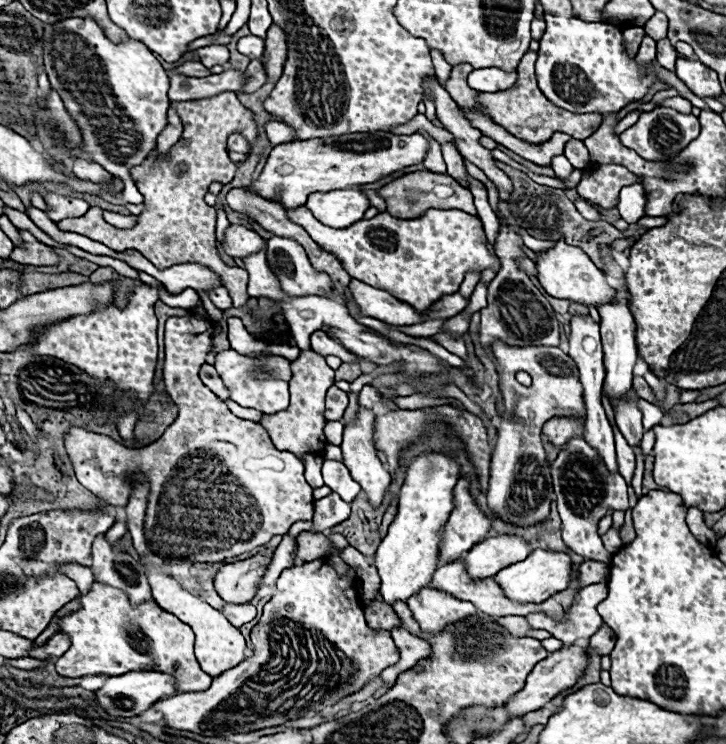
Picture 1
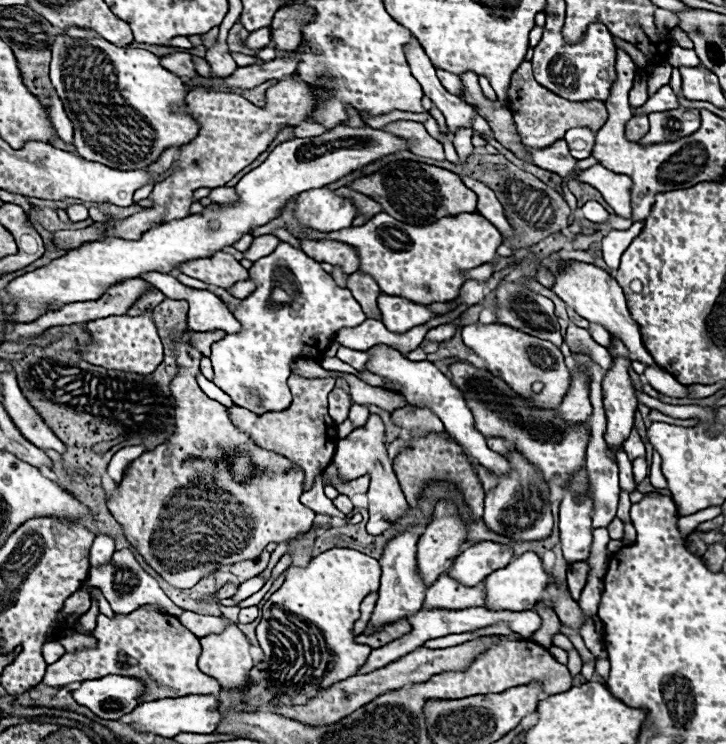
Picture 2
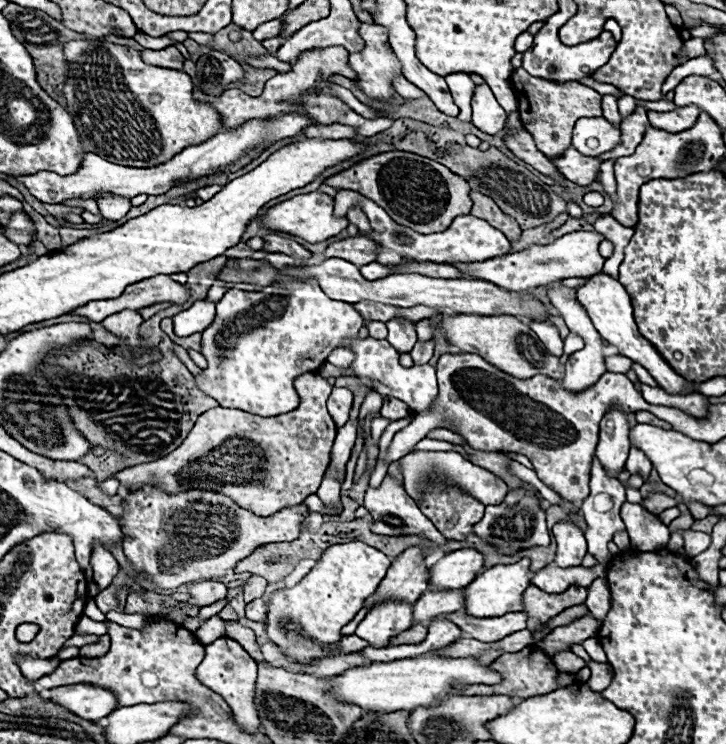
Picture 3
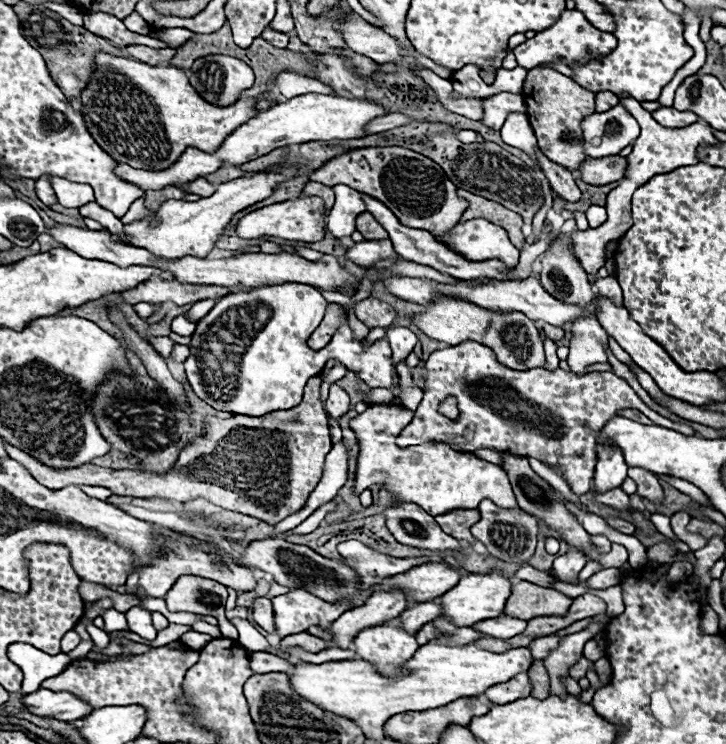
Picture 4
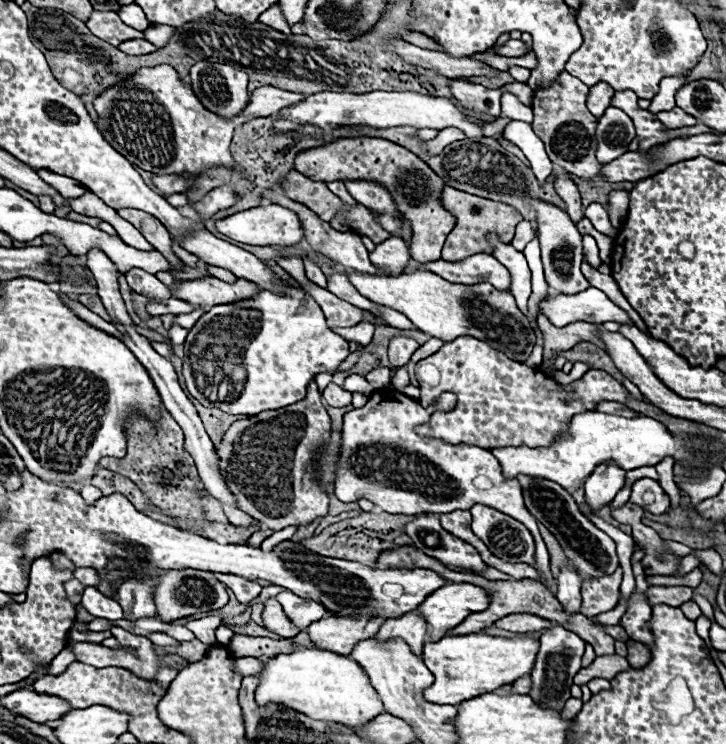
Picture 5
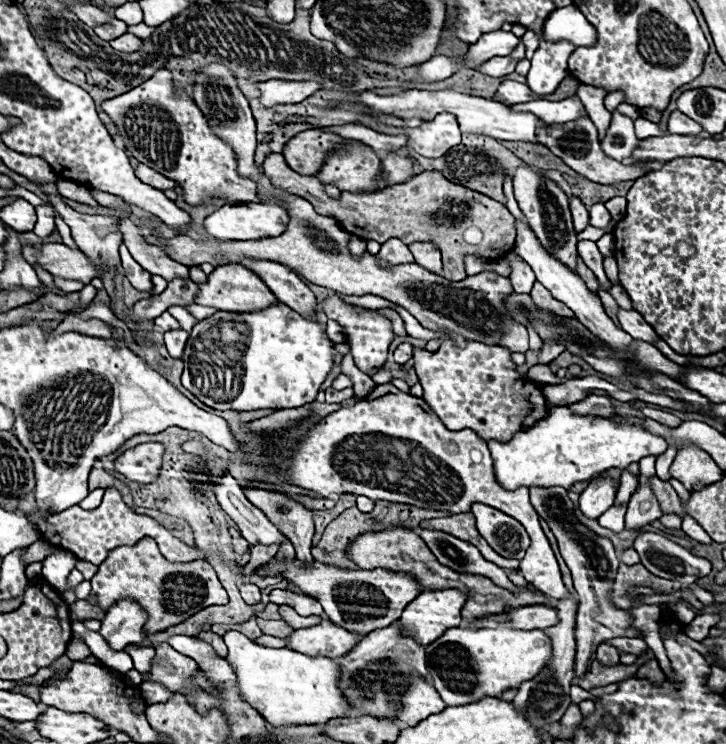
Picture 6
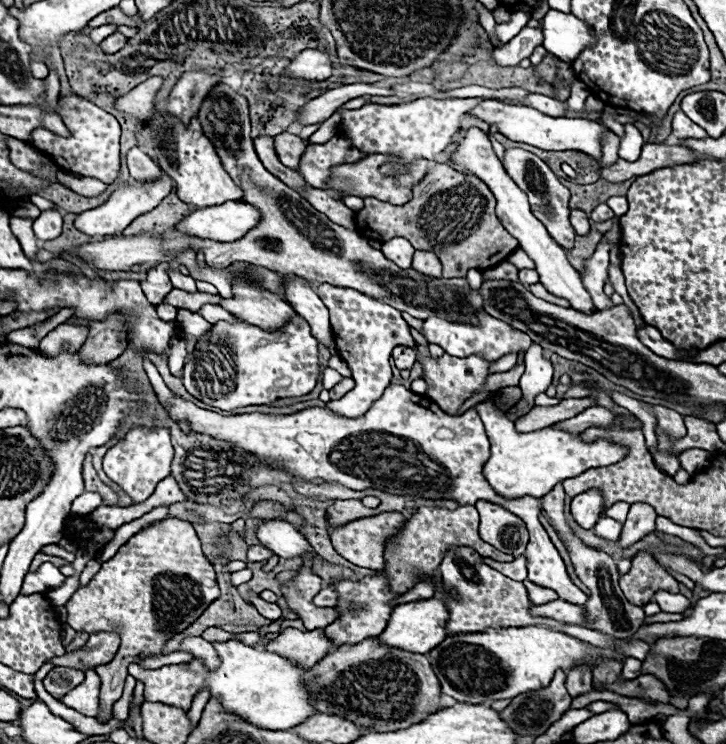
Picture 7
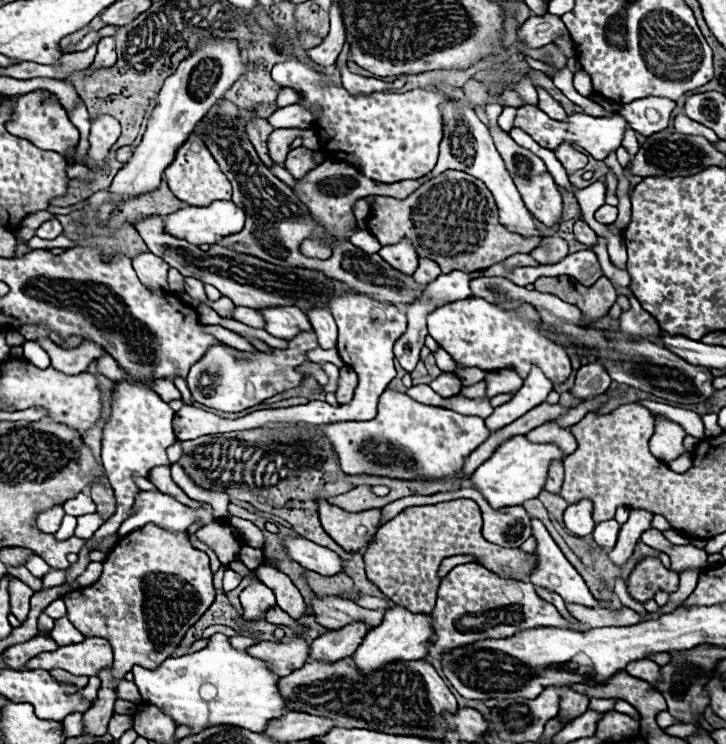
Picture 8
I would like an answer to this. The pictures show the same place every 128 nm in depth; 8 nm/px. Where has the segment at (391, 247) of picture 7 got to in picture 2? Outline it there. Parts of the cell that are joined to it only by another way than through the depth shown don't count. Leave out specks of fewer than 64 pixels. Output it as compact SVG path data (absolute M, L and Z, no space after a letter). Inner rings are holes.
M300 238L300 240L302 240L302 250L318 262L340 264L348 274L360 268L360 258L350 244L338 240L310 240L310 238Z

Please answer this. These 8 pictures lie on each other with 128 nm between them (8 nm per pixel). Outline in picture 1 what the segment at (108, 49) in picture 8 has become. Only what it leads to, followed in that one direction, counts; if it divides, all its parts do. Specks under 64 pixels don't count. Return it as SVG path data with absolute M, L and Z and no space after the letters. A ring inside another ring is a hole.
M184 62L176 68L172 68L170 72L180 72L184 76L208 76L210 74L210 70L206 66L202 66L200 62Z

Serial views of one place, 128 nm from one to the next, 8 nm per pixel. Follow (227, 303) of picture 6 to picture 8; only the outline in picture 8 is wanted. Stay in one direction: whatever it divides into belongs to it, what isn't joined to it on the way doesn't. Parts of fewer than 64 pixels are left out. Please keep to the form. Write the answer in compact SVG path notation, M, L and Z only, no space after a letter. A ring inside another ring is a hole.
M262 308L266 318L266 332L270 332L276 338L292 340L292 336L298 336L302 332L312 332L312 324L300 308Z

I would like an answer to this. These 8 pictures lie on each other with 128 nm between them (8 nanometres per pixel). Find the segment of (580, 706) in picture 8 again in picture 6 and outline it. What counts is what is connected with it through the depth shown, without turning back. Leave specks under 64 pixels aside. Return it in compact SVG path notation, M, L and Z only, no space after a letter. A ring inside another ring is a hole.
M532 488L530 500L532 500L536 512L548 522L550 530L554 532L560 554L572 572L574 588L580 598L578 612L576 612L576 664L574 664L576 678L580 678L590 670L600 642L604 642L608 638L616 638L616 636L642 636L642 634L634 628L634 618L632 618L630 610L616 608L610 602L614 576L620 566L614 546L606 538L596 536L594 532L590 532L586 526L582 526L576 520L574 504L568 500L568 490L566 488L548 488L548 490Z

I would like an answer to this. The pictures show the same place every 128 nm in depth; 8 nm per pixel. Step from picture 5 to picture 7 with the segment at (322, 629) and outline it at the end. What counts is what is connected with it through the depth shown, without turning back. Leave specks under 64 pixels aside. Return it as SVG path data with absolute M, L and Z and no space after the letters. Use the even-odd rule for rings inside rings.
M286 628L278 638L266 644L268 652L280 654L298 668L312 668L312 664L316 664L320 656L326 656L330 648L332 644L322 630L300 632L296 628Z

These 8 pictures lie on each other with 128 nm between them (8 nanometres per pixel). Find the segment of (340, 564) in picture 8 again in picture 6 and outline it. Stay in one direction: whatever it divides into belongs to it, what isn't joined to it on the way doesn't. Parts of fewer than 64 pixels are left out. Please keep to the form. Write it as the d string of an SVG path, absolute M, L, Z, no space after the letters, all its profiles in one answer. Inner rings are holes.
M224 472L220 480L214 480L212 484L216 484L218 490L216 498L222 506L222 510L238 524L242 536L252 544L284 544L288 542L288 536L284 536L276 524L272 524L256 506L252 506L246 496L244 490L240 488L240 484L228 474Z

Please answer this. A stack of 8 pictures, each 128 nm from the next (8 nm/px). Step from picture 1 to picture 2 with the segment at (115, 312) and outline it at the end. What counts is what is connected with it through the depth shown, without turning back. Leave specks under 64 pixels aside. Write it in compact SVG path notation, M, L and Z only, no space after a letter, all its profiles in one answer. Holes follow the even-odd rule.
M152 314L144 316L110 316L92 320L86 324L88 332L94 336L94 346L84 348L84 360L96 366L104 368L116 368L124 372L140 372L148 374L158 368L158 364L164 360L164 346L156 334Z

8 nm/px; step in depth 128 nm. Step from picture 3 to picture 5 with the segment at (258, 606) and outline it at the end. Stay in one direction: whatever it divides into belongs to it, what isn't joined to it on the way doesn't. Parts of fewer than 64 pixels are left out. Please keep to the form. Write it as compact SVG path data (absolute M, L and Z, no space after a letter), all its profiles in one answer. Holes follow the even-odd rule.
M270 598L264 606L266 608L264 608L262 616L264 616L264 626L268 630L280 634L282 638L292 638L292 636L296 636L300 632L300 628L294 626L294 622L284 614L282 606L274 598Z

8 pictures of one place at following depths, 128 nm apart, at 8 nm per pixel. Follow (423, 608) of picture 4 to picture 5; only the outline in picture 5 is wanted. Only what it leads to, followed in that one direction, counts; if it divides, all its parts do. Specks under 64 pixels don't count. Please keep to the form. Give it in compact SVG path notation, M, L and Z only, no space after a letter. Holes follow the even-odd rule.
M408 612L400 618L386 620L380 626L380 630L376 634L376 640L386 642L386 640L394 640L394 638L402 638L410 646L412 654L422 658L422 646L426 642L426 624L424 624L424 620L420 620L420 616L416 616L414 612Z

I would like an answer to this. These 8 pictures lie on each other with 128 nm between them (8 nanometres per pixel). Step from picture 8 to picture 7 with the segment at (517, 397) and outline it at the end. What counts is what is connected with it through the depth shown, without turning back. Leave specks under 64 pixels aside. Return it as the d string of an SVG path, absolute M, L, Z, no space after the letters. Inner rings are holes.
M538 344L528 348L524 356L524 364L526 364L526 372L520 378L522 398L506 412L506 418L512 422L528 414L534 408L536 396L544 394L552 384L552 362L542 358L542 348Z

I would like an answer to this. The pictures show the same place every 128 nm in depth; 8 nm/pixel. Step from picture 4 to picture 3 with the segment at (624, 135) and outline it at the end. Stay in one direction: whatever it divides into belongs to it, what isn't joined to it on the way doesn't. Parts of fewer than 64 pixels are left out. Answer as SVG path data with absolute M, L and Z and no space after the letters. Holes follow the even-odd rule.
M622 96L618 100L618 112L622 118L628 118L634 112L634 108L636 108L636 98L632 98L632 96ZM604 116L580 118L574 126L572 146L586 156L600 156L622 144L622 130Z

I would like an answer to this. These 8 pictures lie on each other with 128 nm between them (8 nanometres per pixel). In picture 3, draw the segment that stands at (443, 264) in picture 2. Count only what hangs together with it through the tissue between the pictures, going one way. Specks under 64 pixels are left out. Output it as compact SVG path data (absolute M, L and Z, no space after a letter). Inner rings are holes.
M338 190L338 194L352 194L352 204L360 206L372 228L374 228L374 234L372 238L376 242L380 242L380 252L378 252L378 258L376 262L382 262L382 264L394 264L394 262L402 262L402 260L418 260L418 262L448 262L448 260L464 260L464 262L476 262L476 260L488 260L492 256L500 256L504 252L510 252L510 242L508 238L492 228L486 220L480 220L476 216L458 216L454 218L454 222L450 224L448 230L444 232L432 232L432 234L418 234L410 228L404 228L396 222L390 220L390 216L378 206L374 204L372 200L368 200L366 196L354 192L354 190Z

